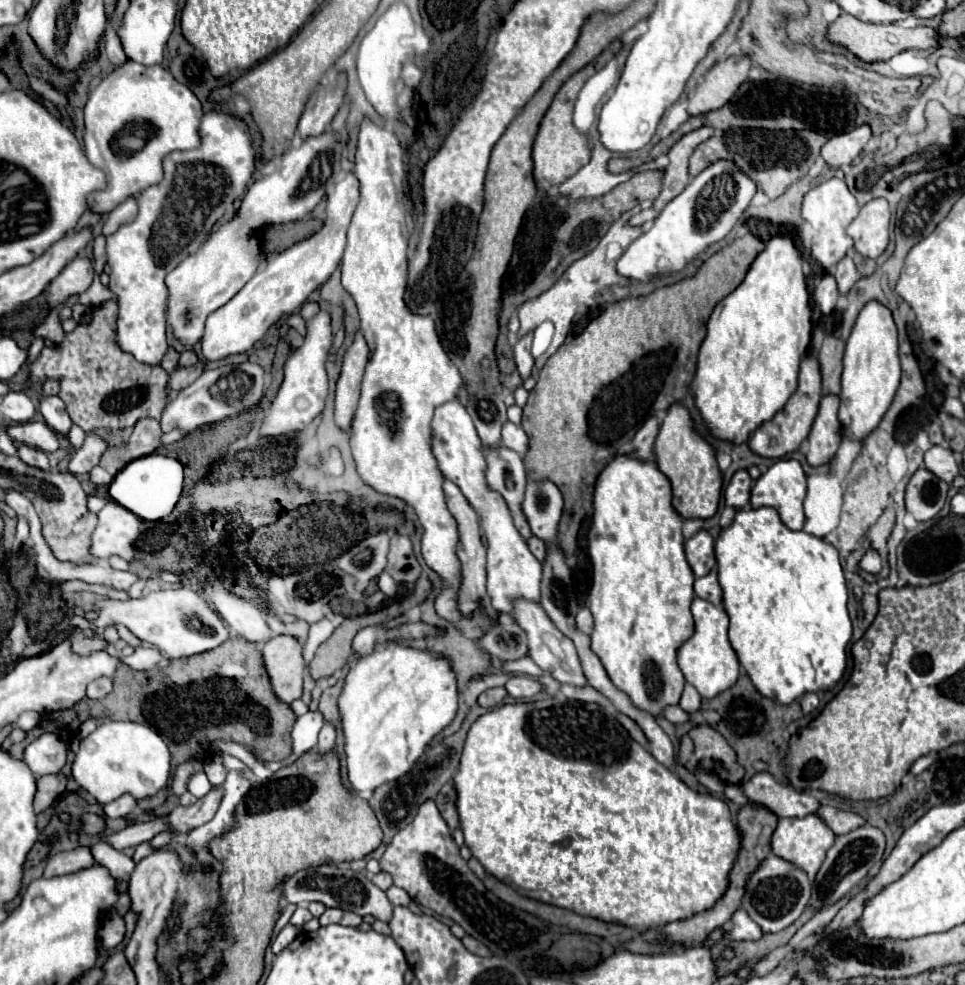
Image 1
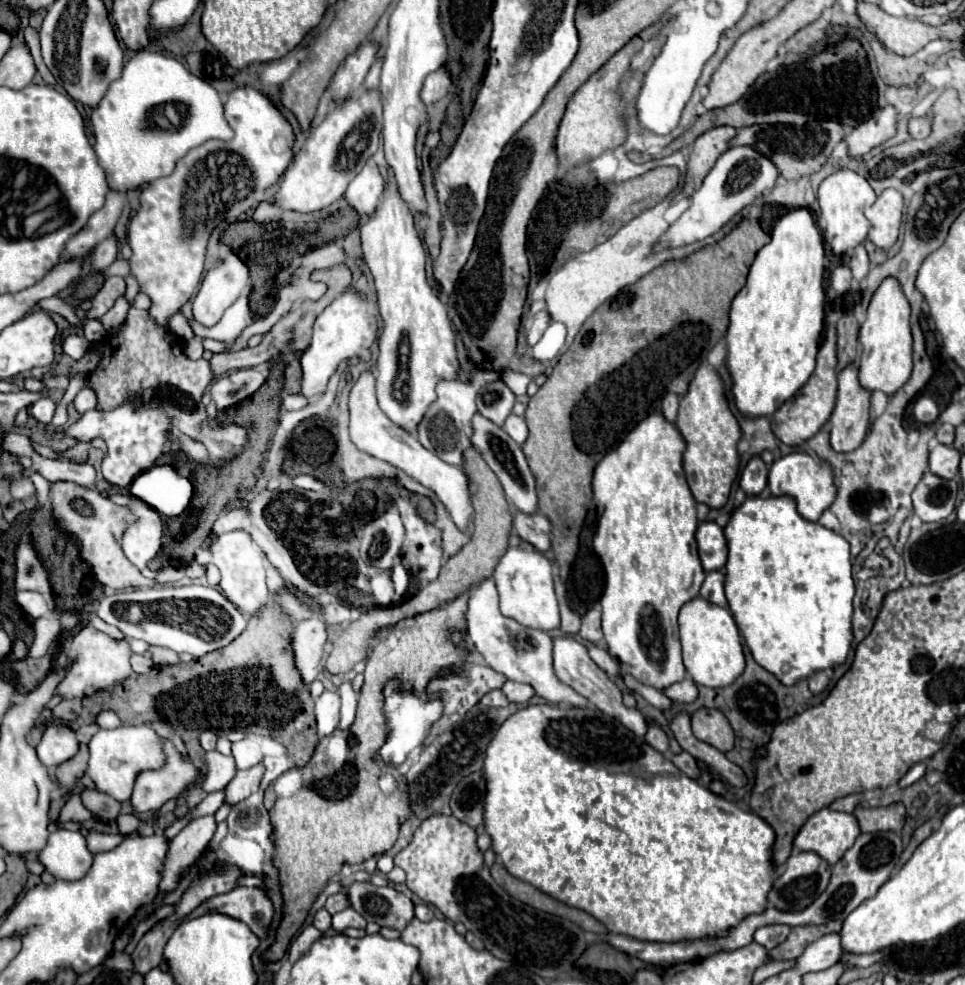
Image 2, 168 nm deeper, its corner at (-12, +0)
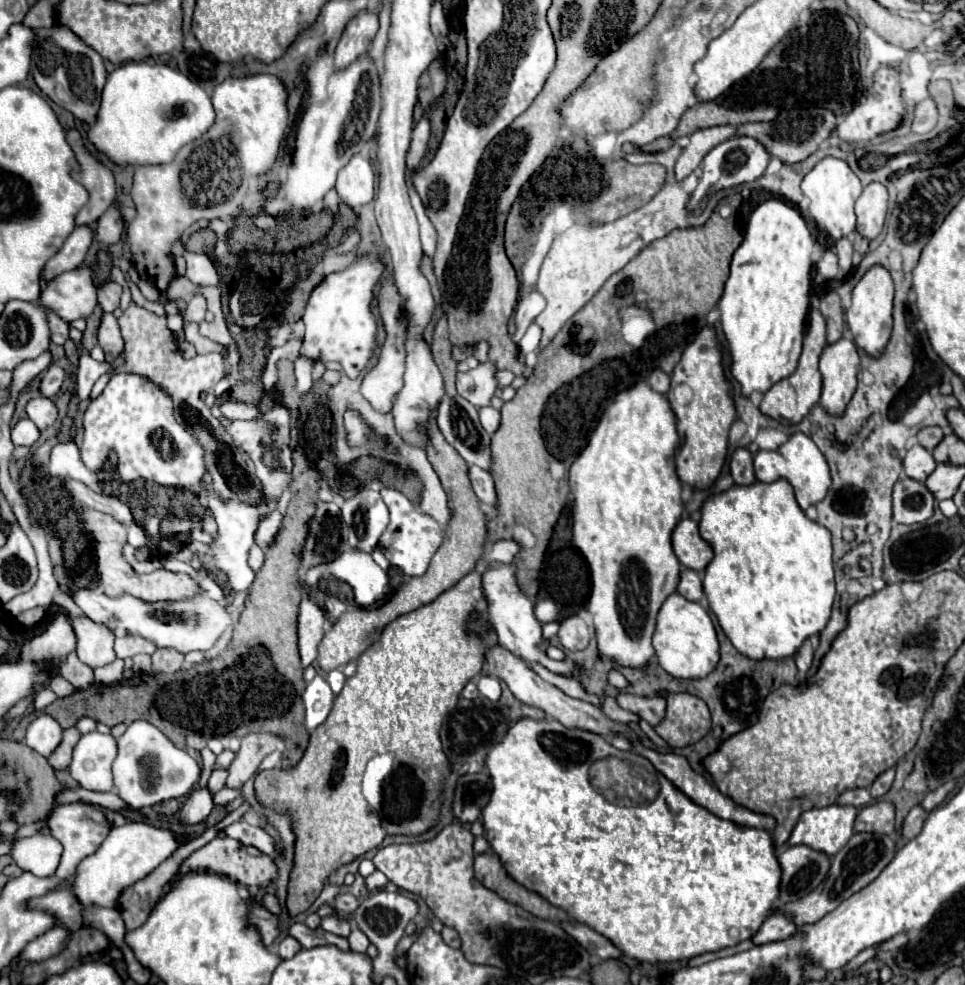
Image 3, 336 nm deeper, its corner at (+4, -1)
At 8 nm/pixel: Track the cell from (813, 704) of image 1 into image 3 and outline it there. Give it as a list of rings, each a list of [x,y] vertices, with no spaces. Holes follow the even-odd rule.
[[[806,640],[804,646],[798,650],[798,654],[794,656],[796,666],[798,666],[800,672],[808,672],[810,670],[810,666],[812,666],[812,654],[814,654],[814,650],[810,646],[810,640]]]

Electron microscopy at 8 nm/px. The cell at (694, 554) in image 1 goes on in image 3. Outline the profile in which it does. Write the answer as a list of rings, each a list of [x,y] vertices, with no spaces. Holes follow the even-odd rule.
[[[690,518],[680,520],[674,528],[672,546],[680,564],[696,572],[704,572],[714,556],[712,546],[698,532],[698,522]]]

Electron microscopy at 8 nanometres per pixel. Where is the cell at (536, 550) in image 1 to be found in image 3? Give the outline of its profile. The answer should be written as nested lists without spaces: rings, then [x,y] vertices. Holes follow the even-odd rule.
[[[470,466],[470,480],[472,480],[472,488],[474,488],[476,496],[490,510],[496,510],[496,486],[494,486],[494,480],[492,480],[490,472],[486,472],[478,466]]]

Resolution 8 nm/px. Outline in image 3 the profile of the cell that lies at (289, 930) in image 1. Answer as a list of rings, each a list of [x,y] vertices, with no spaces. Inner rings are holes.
[[[288,936],[288,938],[284,938],[280,944],[278,944],[278,948],[276,948],[276,954],[284,960],[284,958],[292,958],[298,950],[300,950],[302,946],[300,946],[300,942],[296,940],[296,938],[292,938],[292,936]]]

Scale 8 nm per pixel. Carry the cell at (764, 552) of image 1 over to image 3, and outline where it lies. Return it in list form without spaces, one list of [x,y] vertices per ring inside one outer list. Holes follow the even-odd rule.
[[[776,480],[772,484],[762,484],[762,482],[754,482],[750,486],[734,486],[722,494],[712,496],[710,500],[704,502],[702,506],[702,520],[700,520],[700,536],[712,546],[714,550],[714,558],[706,568],[706,576],[704,576],[704,592],[710,600],[710,608],[716,614],[724,634],[728,636],[728,640],[732,642],[732,646],[744,654],[746,658],[752,660],[782,660],[782,658],[792,658],[800,646],[814,634],[820,634],[824,630],[824,626],[830,620],[830,612],[832,612],[832,602],[836,596],[836,588],[834,588],[834,566],[832,566],[832,544],[830,544],[830,532],[816,524],[814,520],[808,520],[806,514],[800,510],[794,492],[790,488],[790,484],[786,480]]]

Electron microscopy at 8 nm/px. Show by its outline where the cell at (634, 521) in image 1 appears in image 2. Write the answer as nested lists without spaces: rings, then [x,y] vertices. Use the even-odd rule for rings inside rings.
[[[652,413],[622,439],[622,443],[606,453],[594,467],[594,499],[604,507],[598,529],[594,533],[594,551],[602,559],[606,571],[606,589],[602,595],[602,631],[612,657],[620,661],[620,669],[636,677],[640,683],[664,689],[684,679],[684,663],[678,639],[678,611],[684,603],[698,597],[704,581],[704,569],[696,551],[696,501],[686,483],[682,469],[682,453],[686,445],[680,431],[662,413]]]

